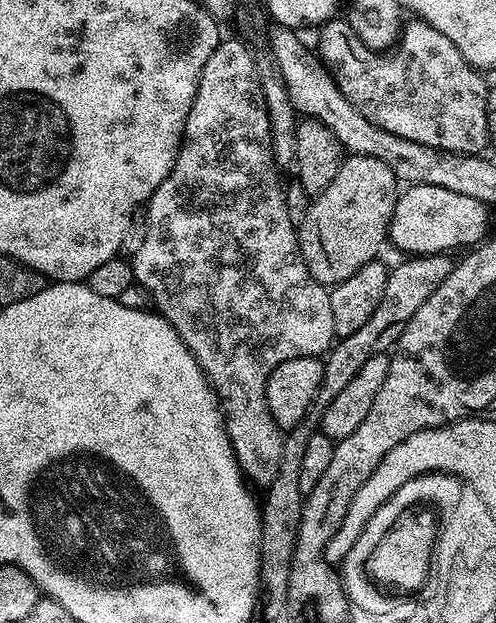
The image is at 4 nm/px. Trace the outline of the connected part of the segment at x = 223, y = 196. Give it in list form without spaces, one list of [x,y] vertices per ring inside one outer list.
[[[222,39],[217,45],[215,54],[207,58],[207,66],[203,66],[203,74],[199,78],[199,86],[195,94],[195,102],[191,102],[191,114],[187,114],[185,133],[181,139],[181,149],[175,158],[175,166],[171,174],[155,190],[155,194],[149,199],[145,216],[145,237],[137,248],[137,253],[131,256],[133,266],[133,279],[147,290],[152,307],[171,326],[175,326],[175,334],[183,338],[187,350],[199,362],[199,366],[205,371],[209,385],[213,387],[213,393],[221,404],[221,413],[225,419],[227,438],[231,442],[231,450],[237,459],[237,465],[241,468],[241,475],[250,485],[258,484],[261,490],[268,488],[271,482],[275,482],[275,474],[279,474],[279,462],[283,458],[283,442],[285,432],[271,418],[271,410],[267,406],[267,378],[271,378],[271,370],[283,362],[291,362],[291,358],[303,358],[304,356],[324,357],[335,343],[335,322],[331,322],[331,298],[329,288],[320,284],[307,270],[307,262],[301,253],[301,242],[298,229],[294,228],[291,218],[287,218],[287,206],[285,205],[285,193],[283,186],[277,182],[279,169],[273,163],[273,147],[271,146],[271,126],[267,118],[267,106],[263,102],[263,90],[259,86],[259,78],[253,61],[254,53],[249,52],[250,45],[244,39]]]

